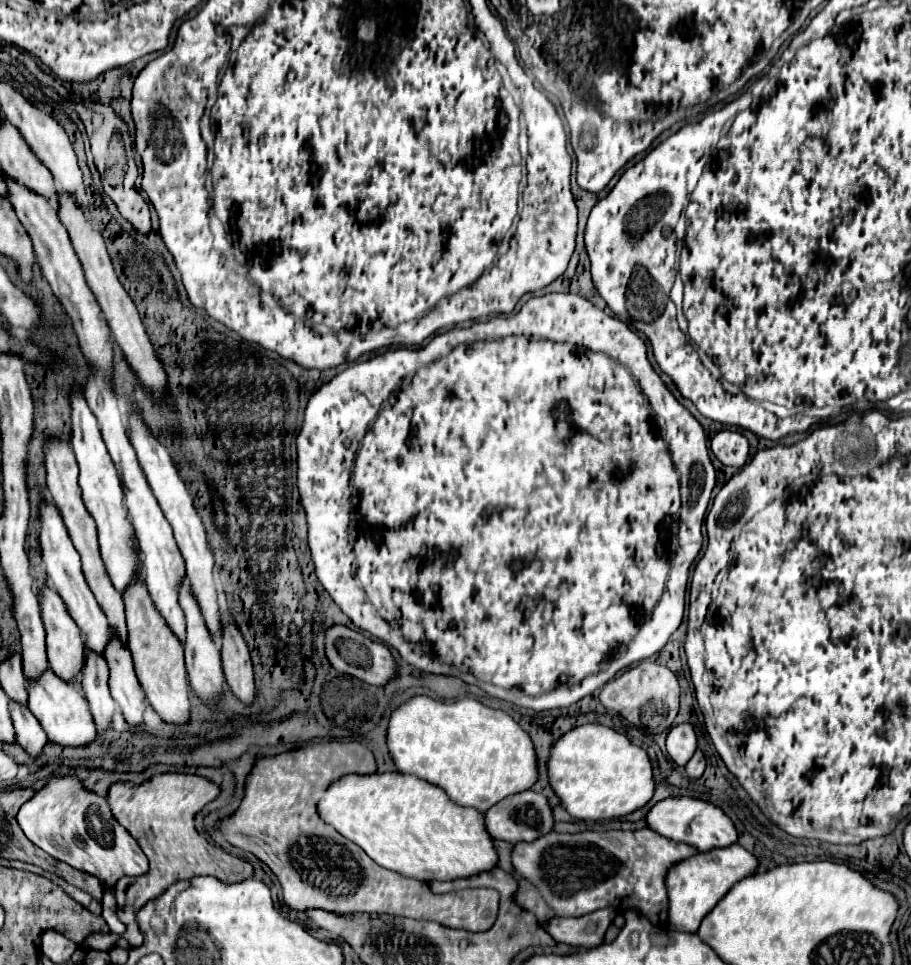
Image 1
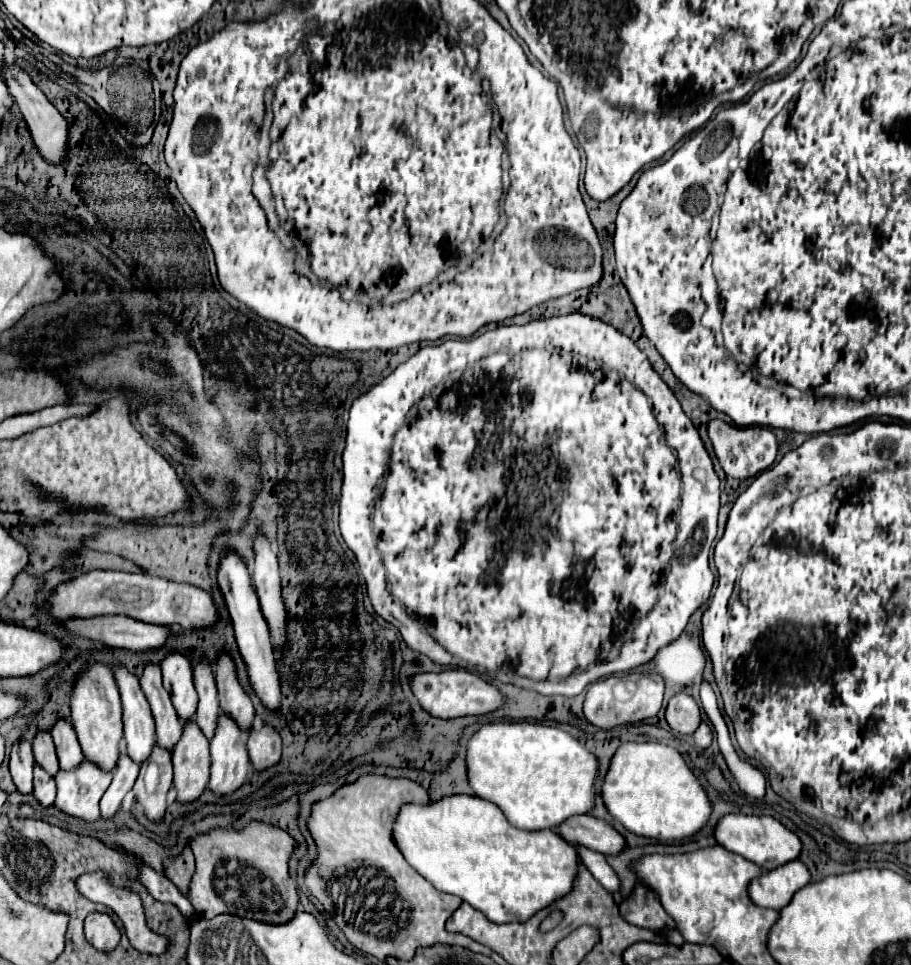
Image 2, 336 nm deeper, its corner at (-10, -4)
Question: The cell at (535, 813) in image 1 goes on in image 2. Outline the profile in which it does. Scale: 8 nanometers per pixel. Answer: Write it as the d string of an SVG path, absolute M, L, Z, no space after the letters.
M588 814L570 816L556 828L556 834L576 848L584 846L600 854L618 854L624 848L624 838L610 824Z

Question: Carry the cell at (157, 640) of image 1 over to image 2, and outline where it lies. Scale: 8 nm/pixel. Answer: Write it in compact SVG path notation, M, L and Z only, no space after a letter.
M180 720L182 736L172 752L174 786L180 802L196 800L208 786L210 754L208 738L194 720Z

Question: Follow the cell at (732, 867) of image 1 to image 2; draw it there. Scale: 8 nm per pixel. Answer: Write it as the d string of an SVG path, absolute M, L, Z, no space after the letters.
M792 860L756 876L748 884L748 896L754 904L762 908L780 910L790 902L790 896L794 896L798 888L808 884L808 880L808 868L802 862Z

